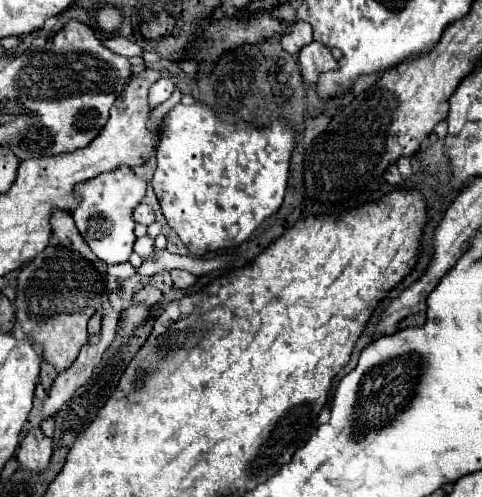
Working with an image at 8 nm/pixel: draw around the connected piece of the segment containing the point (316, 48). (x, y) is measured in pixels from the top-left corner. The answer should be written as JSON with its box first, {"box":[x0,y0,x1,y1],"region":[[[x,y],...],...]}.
{"box":[298,41,338,85],"region":[[[312,41],[306,47],[302,47],[298,53],[298,61],[300,61],[302,77],[310,85],[318,81],[318,75],[322,71],[332,71],[338,67],[338,61],[332,57],[330,49],[318,41]]]}

